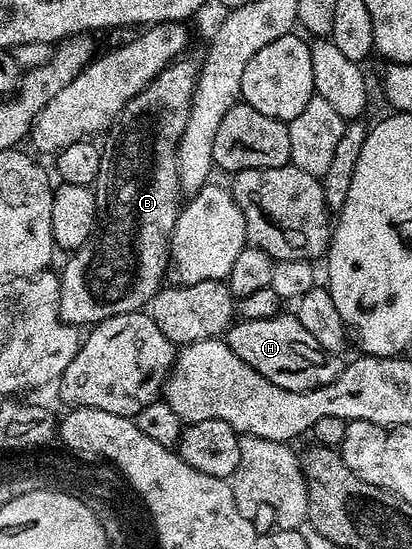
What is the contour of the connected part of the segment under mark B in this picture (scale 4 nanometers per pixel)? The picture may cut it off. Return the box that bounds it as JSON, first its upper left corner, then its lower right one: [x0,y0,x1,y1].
[59,57,200,329]

